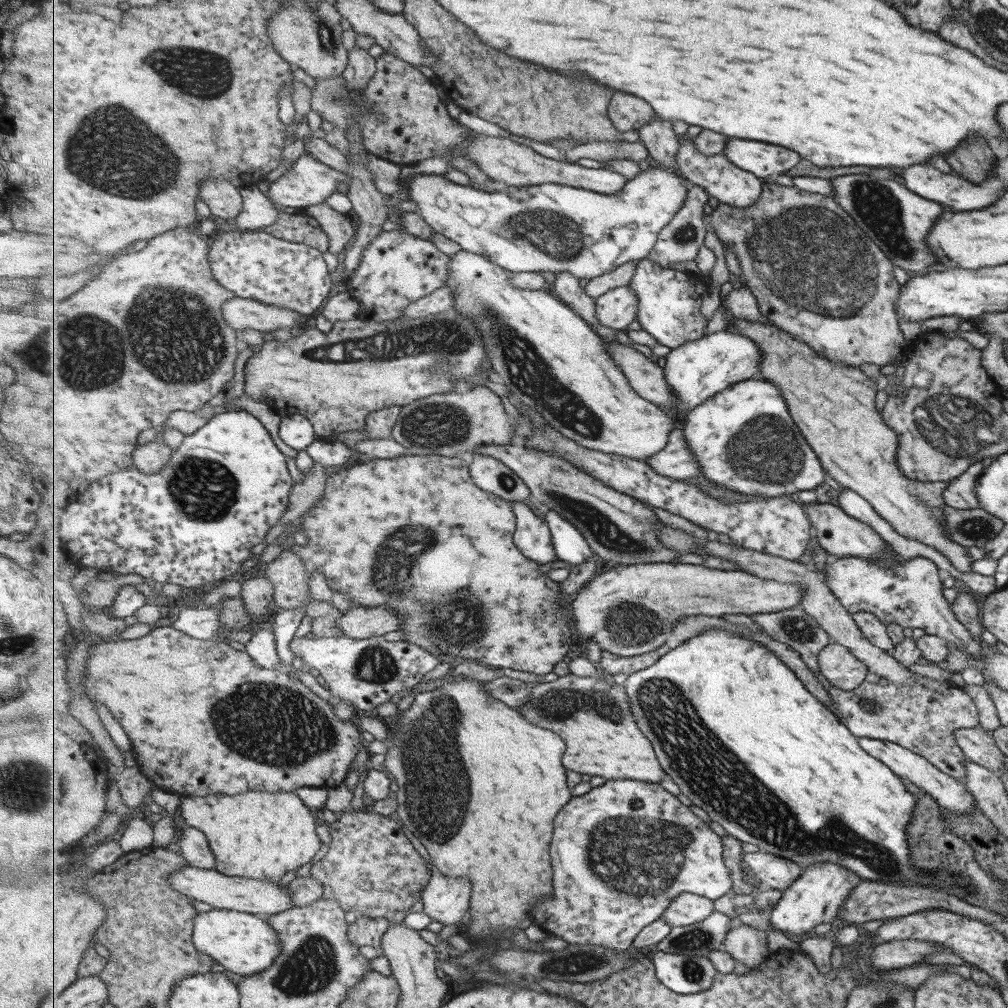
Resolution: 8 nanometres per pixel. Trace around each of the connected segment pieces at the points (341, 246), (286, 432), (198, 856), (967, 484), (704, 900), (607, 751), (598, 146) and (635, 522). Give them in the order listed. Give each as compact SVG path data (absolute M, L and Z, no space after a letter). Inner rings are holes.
M323 202L315 206L309 206L307 213L315 217L327 232L330 238L329 252L340 256L349 246L348 242L356 235L357 226L346 214L333 210L329 204Z
M299 413L281 418L279 436L296 451L306 450L317 438L314 424L306 416Z
M186 824L180 830L178 843L180 852L189 864L199 868L216 869L216 856L204 832Z
M981 462L969 465L959 477L951 480L942 493L944 505L956 510L971 510L978 508L975 497L975 483L983 470Z
M683 893L671 901L663 918L672 927L680 927L705 920L714 912L715 902L710 898Z
M570 672L569 676L552 682L532 685L530 701L517 709L531 724L563 736L567 742L567 756L563 756L563 764L567 764L569 770L603 776L606 780L619 778L658 783L667 778L653 752L653 744L639 730L631 714L629 695L623 684L611 685ZM611 692L615 694L615 702L605 702L611 698Z
M640 141L636 142L586 142L572 149L564 150L564 155L571 163L579 158L591 158L596 161L611 159L629 159L644 164L644 160L652 158L649 149Z
M519 443L481 445L472 454L475 453L492 456L511 468L527 484L535 503L543 504L570 520L605 562L612 560L623 565L670 563L683 554L668 548L659 539L659 530L663 524L645 502L613 489L552 452L527 448Z

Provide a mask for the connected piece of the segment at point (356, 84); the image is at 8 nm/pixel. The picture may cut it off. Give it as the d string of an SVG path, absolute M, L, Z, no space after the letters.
M357 46L350 50L348 65L343 75L352 93L362 93L377 71L377 59L369 54L369 50Z

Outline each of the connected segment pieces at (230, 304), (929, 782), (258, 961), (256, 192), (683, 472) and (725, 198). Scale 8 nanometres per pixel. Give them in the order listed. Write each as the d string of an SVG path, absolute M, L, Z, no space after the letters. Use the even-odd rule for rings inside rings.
M231 297L222 306L227 324L241 332L252 328L262 334L272 330L293 327L308 321L308 317L290 308L265 304L257 299Z
M858 737L857 744L865 753L888 766L889 770L899 778L906 778L911 784L922 788L927 795L931 796L945 810L951 811L956 815L968 815L975 806L974 798L966 789L963 781L955 780L943 774L943 772L934 767L930 762L927 762L922 756L897 744L887 742L887 740L871 740L865 737Z
M221 908L197 915L194 922L194 942L199 952L213 957L215 963L221 964L227 971L243 977L266 972L283 954L283 943L264 916Z
M258 183L241 190L245 205L242 214L235 219L237 230L257 231L275 224L279 218L280 209L267 196Z
M683 430L671 431L667 446L646 460L661 476L685 481L703 474L703 469L690 450Z
M679 135L678 163L682 174L695 185L702 186L711 197L740 209L752 207L760 199L765 187L756 174L739 168L739 165L736 165L725 153L703 154L694 139L689 136Z

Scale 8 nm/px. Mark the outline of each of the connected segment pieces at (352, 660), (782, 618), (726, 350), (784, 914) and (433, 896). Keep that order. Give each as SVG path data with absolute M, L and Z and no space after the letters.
M385 636L355 640L341 637L295 637L291 650L319 677L335 698L350 702L358 710L375 710L389 702L395 694L423 680L425 674L437 668L439 657L426 648L405 640L389 642Z
M799 606L779 612L754 614L750 618L775 640L790 644L799 652L811 671L820 673L816 656L831 640L803 608Z
M719 331L672 349L666 357L664 371L667 382L676 394L679 408L669 408L671 413L689 415L694 408L714 398L718 392L734 384L756 378L760 372L762 352L758 344L738 332Z
M816 862L804 870L802 877L784 891L769 916L772 928L788 937L799 937L806 932L812 932L811 928L818 924L830 923L836 917L838 908L845 902L846 896L850 894L850 890L863 881L850 870L829 862Z
M433 866L433 875L430 884L423 891L420 909L443 926L460 924L465 914L470 912L471 888L468 878L445 876Z

